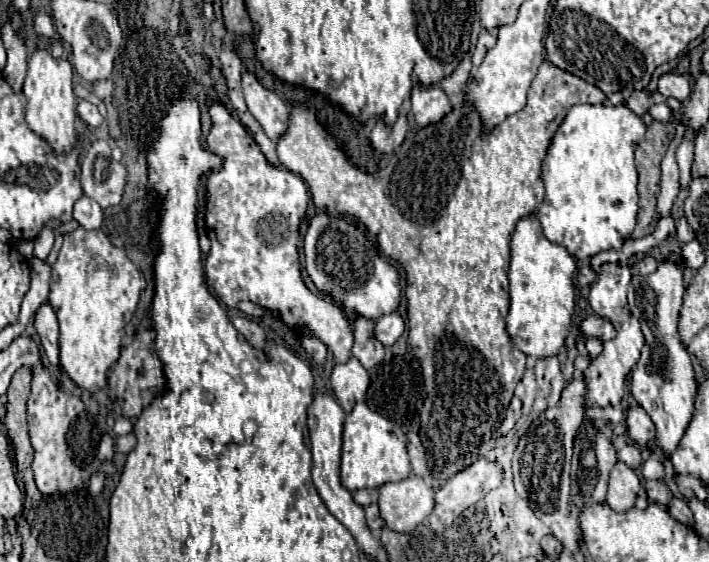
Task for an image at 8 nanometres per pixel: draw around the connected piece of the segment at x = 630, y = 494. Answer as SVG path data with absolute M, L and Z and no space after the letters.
M616 462L616 466L610 472L606 504L614 512L626 512L626 510L630 510L634 506L638 490L640 490L638 476L626 464Z

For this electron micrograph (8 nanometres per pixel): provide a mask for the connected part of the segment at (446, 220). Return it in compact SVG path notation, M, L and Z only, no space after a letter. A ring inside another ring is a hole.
M544 60L528 90L528 104L518 114L508 116L502 124L484 134L476 106L464 100L460 110L454 108L440 122L418 128L412 146L402 144L398 150L400 156L394 152L392 160L382 170L382 178L378 174L378 180L374 180L374 174L350 162L338 140L318 122L314 110L304 104L292 104L290 108L288 130L276 142L282 166L304 178L320 210L332 212L336 208L342 214L358 218L380 250L402 262L406 270L408 346L420 360L426 388L418 436L430 458L432 476L438 480L450 478L450 474L486 456L494 444L496 430L522 376L514 365L514 356L518 351L525 356L520 350L514 350L516 347L510 342L504 326L504 316L510 308L510 286L506 276L510 264L510 238L516 222L534 214L544 198L540 162L566 112L574 104L602 104L604 100L606 96L600 88ZM510 368L516 368L514 378L508 374Z

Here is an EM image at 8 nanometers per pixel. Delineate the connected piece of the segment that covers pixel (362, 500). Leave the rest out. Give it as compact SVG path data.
M362 488L362 490L356 490L354 494L354 500L360 504L360 506L368 506L372 502L378 502L378 490L376 488Z

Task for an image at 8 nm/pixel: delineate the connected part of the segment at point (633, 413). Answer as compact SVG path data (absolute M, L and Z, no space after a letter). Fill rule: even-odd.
M640 406L630 408L630 412L626 416L626 424L628 424L628 436L638 446L646 448L650 444L650 440L654 440L654 422Z

